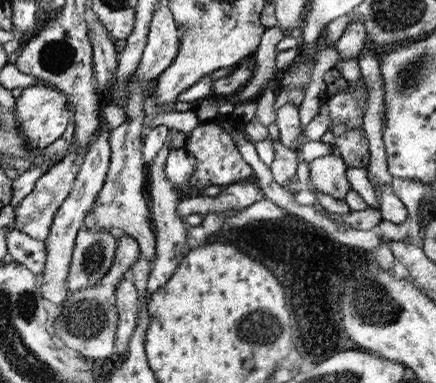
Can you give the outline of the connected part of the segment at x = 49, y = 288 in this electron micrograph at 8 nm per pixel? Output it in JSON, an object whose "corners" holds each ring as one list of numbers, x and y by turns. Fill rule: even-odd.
{"corners":[[108,124,107,127,99,127,98,132,95,134,91,144,87,146,86,154,79,162,79,170,73,179,71,191,65,197,65,200,57,207,57,212,53,217,50,230,45,237,45,263,37,276,38,290,44,298,46,304,49,306,51,315,50,319,59,313,60,306,62,306,65,297,67,296,63,290,63,282,66,280,68,273,71,253,73,250,73,243,77,236,77,231,82,228,83,217,93,205,95,197,99,189,103,186,107,169,109,168,109,135,111,129]]}

